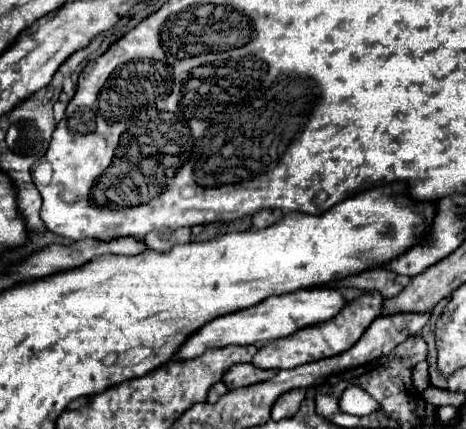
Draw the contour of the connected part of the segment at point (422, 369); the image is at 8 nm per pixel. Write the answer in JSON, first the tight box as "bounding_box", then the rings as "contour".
{"bounding_box":[412,361,429,393],"contour":[[[422,361],[416,365],[416,374],[412,374],[415,389],[422,393],[429,387],[429,363]]]}

